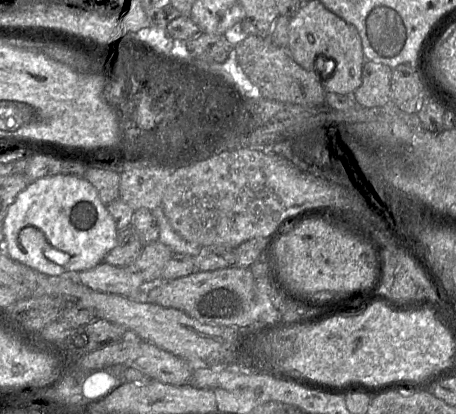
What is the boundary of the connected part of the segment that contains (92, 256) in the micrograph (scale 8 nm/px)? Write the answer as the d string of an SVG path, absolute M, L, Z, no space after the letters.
M69 174L30 182L8 208L3 251L13 260L48 276L77 275L94 268L116 246L118 229L95 187Z

